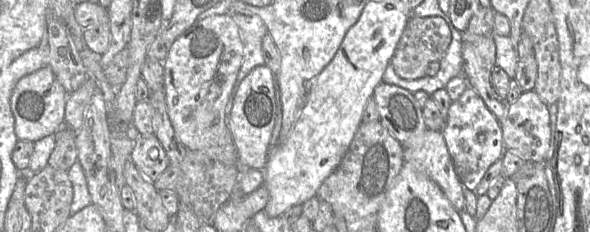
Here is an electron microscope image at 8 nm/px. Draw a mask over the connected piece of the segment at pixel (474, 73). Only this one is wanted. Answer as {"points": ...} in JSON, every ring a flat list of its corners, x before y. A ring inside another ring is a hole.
{"points":[[462,33,463,74,485,105,500,121,509,108,509,103,495,91,491,71,496,64,496,46,492,35]]}

